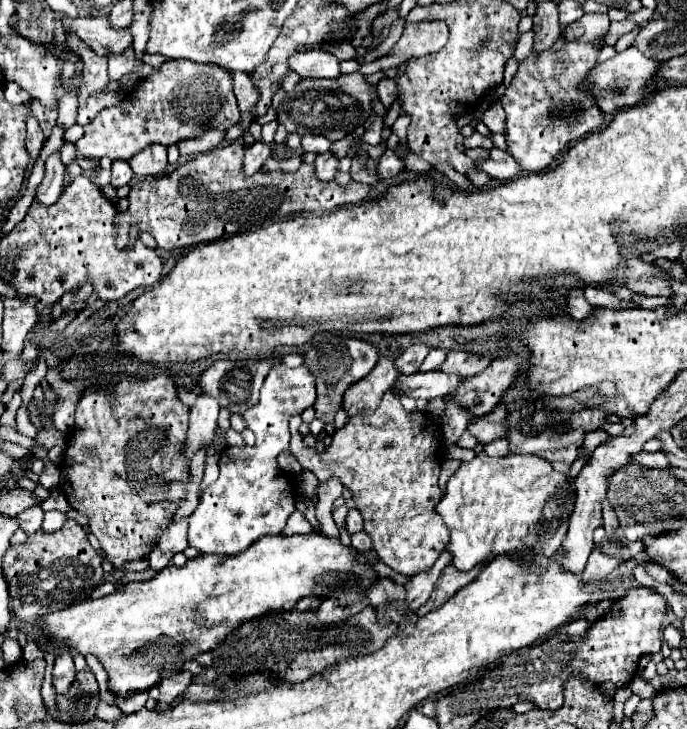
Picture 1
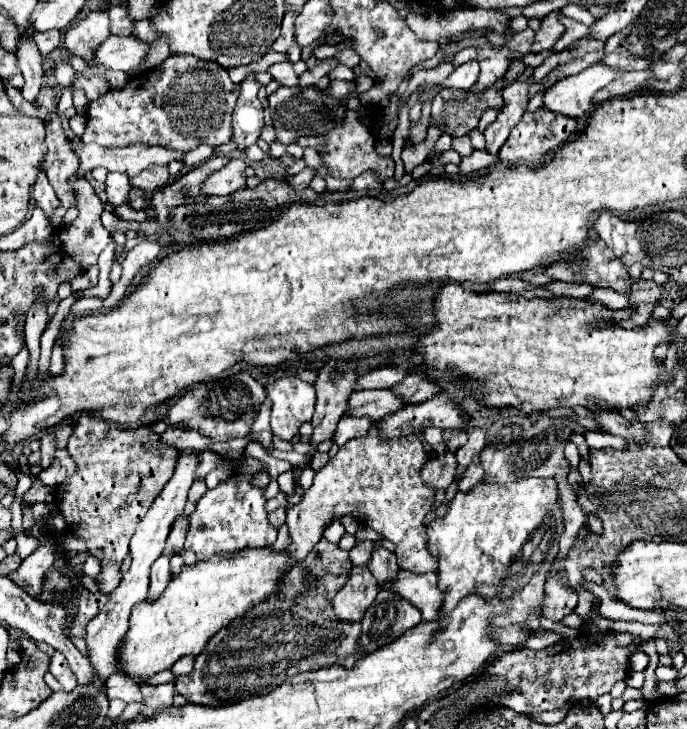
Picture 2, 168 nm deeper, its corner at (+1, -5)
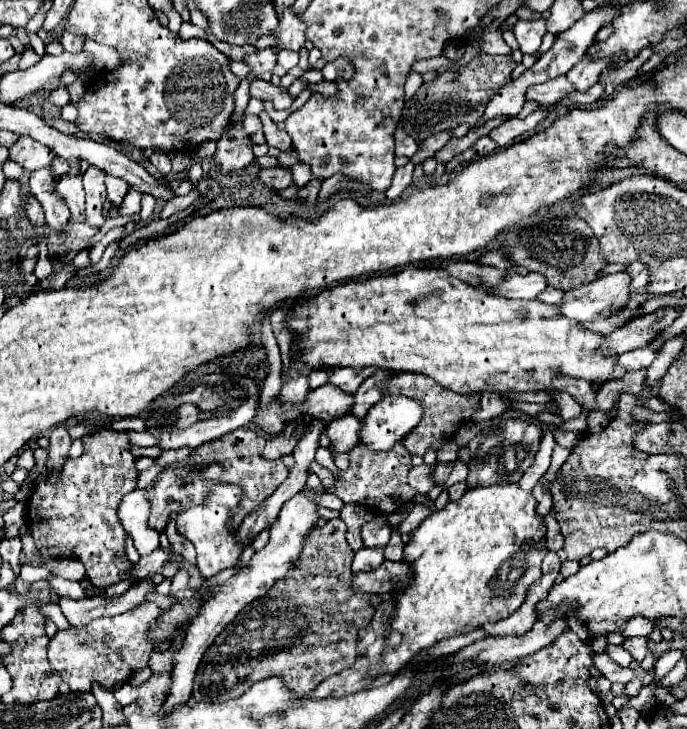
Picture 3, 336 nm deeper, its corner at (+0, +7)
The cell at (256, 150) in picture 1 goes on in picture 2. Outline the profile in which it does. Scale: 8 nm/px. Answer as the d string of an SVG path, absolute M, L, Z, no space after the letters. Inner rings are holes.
M230 160L222 170L214 172L200 188L202 196L228 196L246 186L244 176L246 162L244 160Z

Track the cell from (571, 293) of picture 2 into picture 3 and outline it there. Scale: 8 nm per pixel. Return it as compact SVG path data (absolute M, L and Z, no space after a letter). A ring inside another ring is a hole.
M513 268L507 272L505 284L499 284L495 288L489 288L489 292L505 296L505 298L517 298L517 300L535 300L543 290L547 288L547 280L543 274L527 274L521 276Z

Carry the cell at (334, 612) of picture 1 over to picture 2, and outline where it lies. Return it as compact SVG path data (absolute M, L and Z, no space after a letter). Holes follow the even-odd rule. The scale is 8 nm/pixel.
M354 566L348 582L338 590L332 600L334 612L340 620L360 622L364 610L374 602L378 594L378 584L370 574L368 566Z

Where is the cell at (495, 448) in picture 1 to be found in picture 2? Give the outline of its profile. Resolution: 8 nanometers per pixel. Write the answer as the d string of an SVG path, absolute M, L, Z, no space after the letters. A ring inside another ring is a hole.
M472 464L472 466L464 472L462 480L458 482L458 492L468 492L474 484L480 482L480 478L482 478L482 466L480 466L480 464Z

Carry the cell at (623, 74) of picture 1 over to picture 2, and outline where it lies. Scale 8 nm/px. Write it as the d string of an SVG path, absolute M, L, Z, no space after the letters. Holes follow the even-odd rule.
M596 62L584 72L562 78L548 88L544 94L544 108L570 118L584 116L592 108L592 96L618 76L622 76L620 70L612 70Z

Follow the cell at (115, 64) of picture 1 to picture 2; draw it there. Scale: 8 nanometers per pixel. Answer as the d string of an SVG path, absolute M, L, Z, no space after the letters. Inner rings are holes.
M148 19L137 21L134 26L134 36L136 38L147 38L153 41L157 38L158 33Z

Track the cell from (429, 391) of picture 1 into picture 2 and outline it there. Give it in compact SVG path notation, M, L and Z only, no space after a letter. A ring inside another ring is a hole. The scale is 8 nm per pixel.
M362 390L352 392L346 408L346 416L366 416L372 422L382 420L382 416L402 408L402 400L390 390Z

